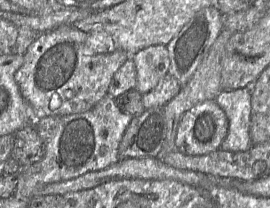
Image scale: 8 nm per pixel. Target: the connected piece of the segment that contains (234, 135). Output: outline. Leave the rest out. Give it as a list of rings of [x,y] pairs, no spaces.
[[[250,88],[221,90],[215,97],[215,102],[222,108],[228,119],[228,132],[220,149],[244,152],[252,146],[250,138],[251,99]]]

